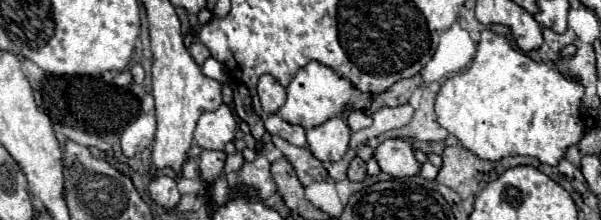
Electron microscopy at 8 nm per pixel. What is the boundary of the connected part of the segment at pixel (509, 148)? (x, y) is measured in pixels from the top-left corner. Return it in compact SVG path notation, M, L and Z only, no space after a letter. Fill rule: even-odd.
M484 30L470 68L442 84L436 96L436 114L442 128L484 160L520 154L558 166L566 150L584 136L582 96L580 78L558 72L554 62L536 62L512 48L504 36ZM548 78L554 78L550 86Z

